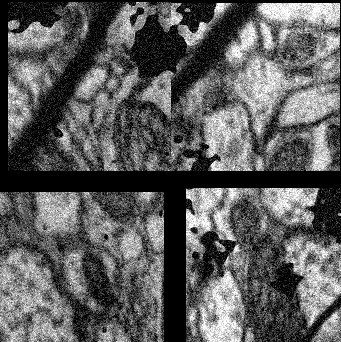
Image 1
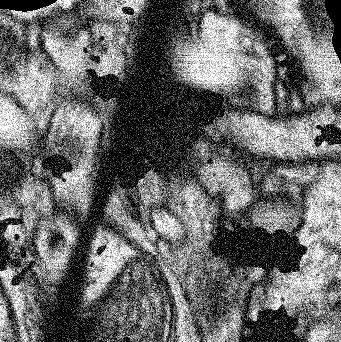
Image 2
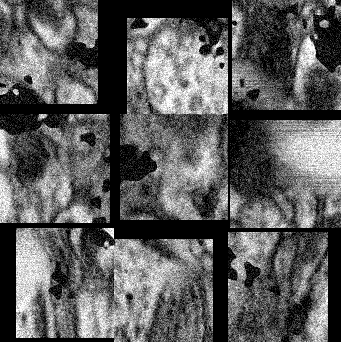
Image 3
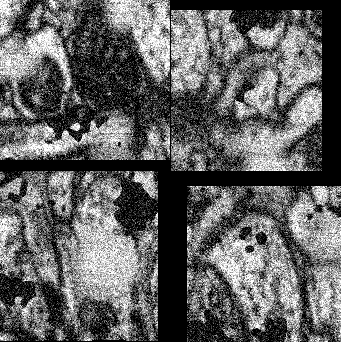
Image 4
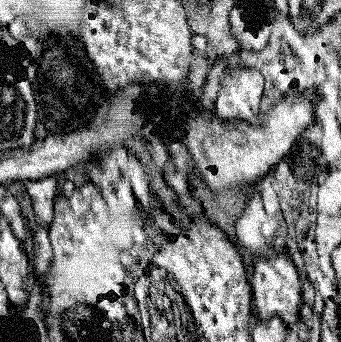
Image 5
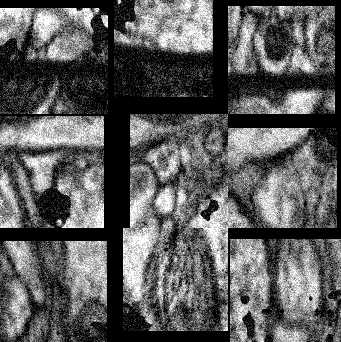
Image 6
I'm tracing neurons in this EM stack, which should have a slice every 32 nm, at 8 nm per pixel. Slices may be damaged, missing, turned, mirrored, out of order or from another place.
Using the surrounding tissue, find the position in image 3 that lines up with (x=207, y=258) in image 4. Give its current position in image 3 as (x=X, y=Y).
(x=173, y=268)

